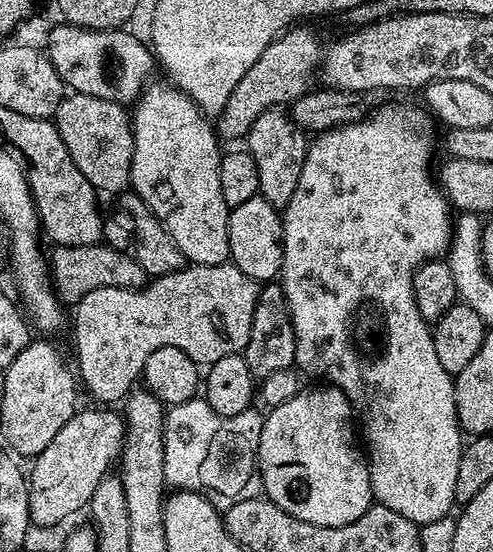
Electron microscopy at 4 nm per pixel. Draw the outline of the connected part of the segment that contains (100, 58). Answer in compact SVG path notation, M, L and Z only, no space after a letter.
M59 22L47 36L45 51L71 92L105 98L118 104L138 100L153 65L150 47L130 36L127 30L117 28L78 28L76 24Z

